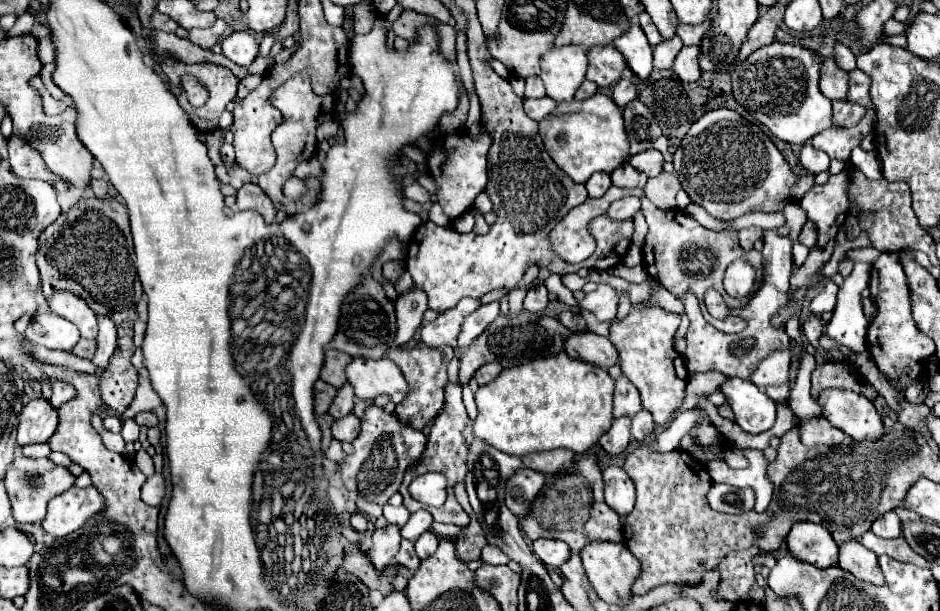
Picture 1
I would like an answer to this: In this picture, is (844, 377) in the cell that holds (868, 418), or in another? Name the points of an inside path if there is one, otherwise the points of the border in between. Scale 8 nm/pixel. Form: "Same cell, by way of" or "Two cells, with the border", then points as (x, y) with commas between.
Two cells, with the border (817, 399), (821, 392), (826, 391), (826, 389), (839, 389), (840, 391), (858, 392), (874, 403)

